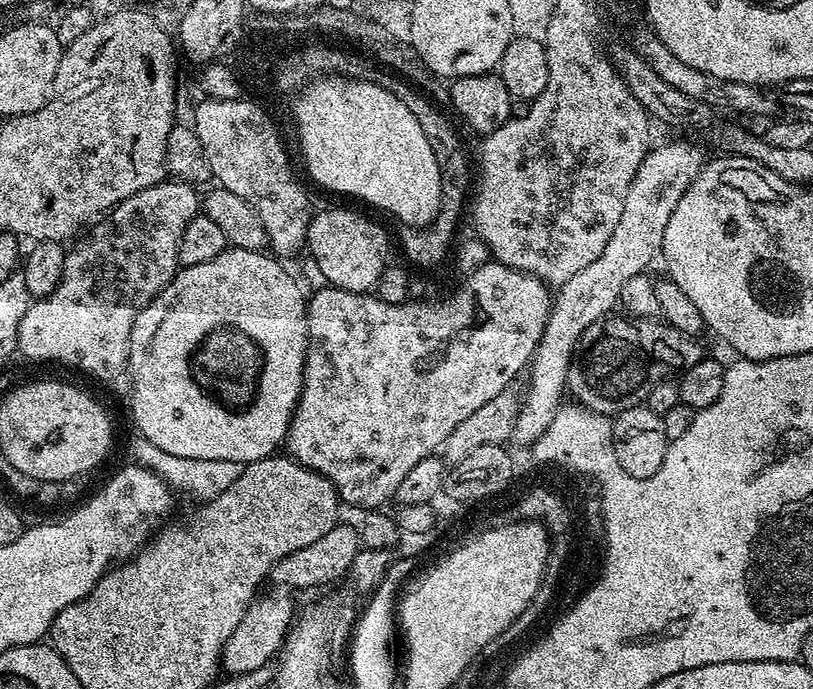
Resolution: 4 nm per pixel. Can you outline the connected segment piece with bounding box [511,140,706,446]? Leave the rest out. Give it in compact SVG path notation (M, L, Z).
M672 140L661 148L653 147L644 157L642 166L638 166L638 174L634 174L634 182L630 182L630 190L626 190L626 202L622 205L622 215L618 217L618 227L614 234L610 234L606 250L602 250L590 266L578 270L574 278L566 278L566 282L555 289L552 312L526 369L528 400L526 396L520 405L516 425L512 427L513 441L530 446L543 434L546 426L550 426L566 396L568 367L580 335L594 321L609 315L619 305L623 284L630 278L645 275L652 259L661 255L666 222L670 222L670 214L674 212L678 198L682 198L705 163L703 150L688 140Z

